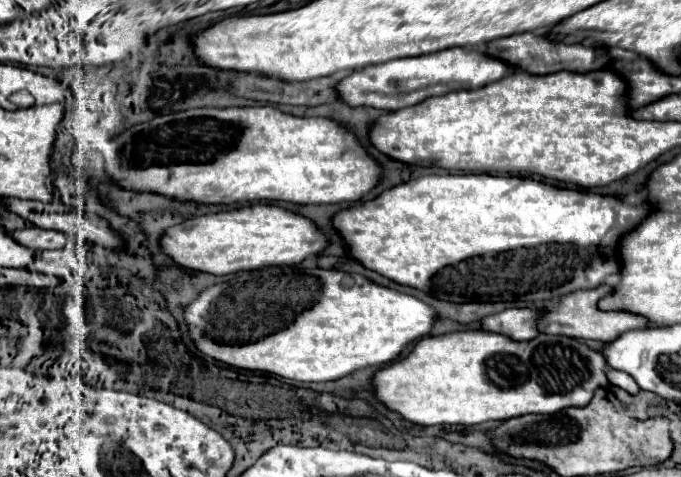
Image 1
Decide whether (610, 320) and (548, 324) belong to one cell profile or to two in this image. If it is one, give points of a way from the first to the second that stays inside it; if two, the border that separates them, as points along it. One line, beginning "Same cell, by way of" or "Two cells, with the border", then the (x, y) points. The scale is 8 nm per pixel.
Same cell, by way of (563, 318)

